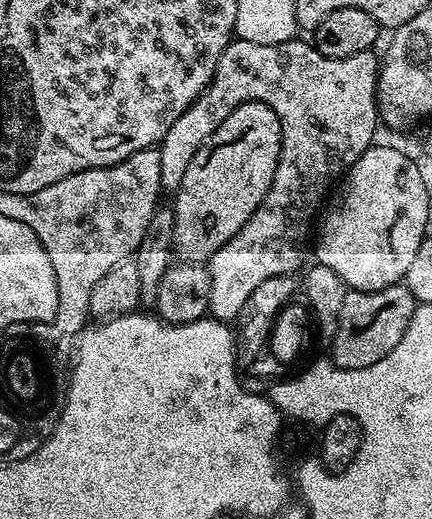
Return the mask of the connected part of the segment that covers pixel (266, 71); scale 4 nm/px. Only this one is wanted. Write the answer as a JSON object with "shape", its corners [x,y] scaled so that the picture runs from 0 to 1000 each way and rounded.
{"shape":[[[553,73],[539,75],[537,83],[523,89],[523,96],[514,96],[491,156],[472,171],[472,179],[405,231],[403,243],[394,243],[394,250],[370,268],[366,279],[375,304],[370,358],[382,372],[405,374],[421,351],[421,335],[431,320],[440,320],[440,304],[449,304],[468,274],[477,274],[477,266],[486,266],[486,258],[505,250],[505,243],[523,235],[528,222],[551,204],[595,193],[632,208],[648,229],[653,281],[625,366],[616,382],[606,382],[597,405],[588,405],[569,435],[560,435],[560,443],[551,443],[551,451],[542,451],[532,466],[512,474],[486,503],[491,528],[486,601],[498,615],[521,620],[544,618],[569,574],[579,574],[581,563],[606,543],[616,543],[616,536],[674,532],[688,522],[683,516],[701,505],[704,476],[711,470],[715,476],[727,426],[762,376],[759,360],[769,353],[775,356],[815,322],[815,314],[850,285],[859,285],[873,268],[875,108],[870,106],[868,98],[859,98],[819,104],[813,112],[755,112],[755,104],[745,104],[720,83],[701,85],[694,73],[664,77],[657,85],[609,85],[569,81]]]}

